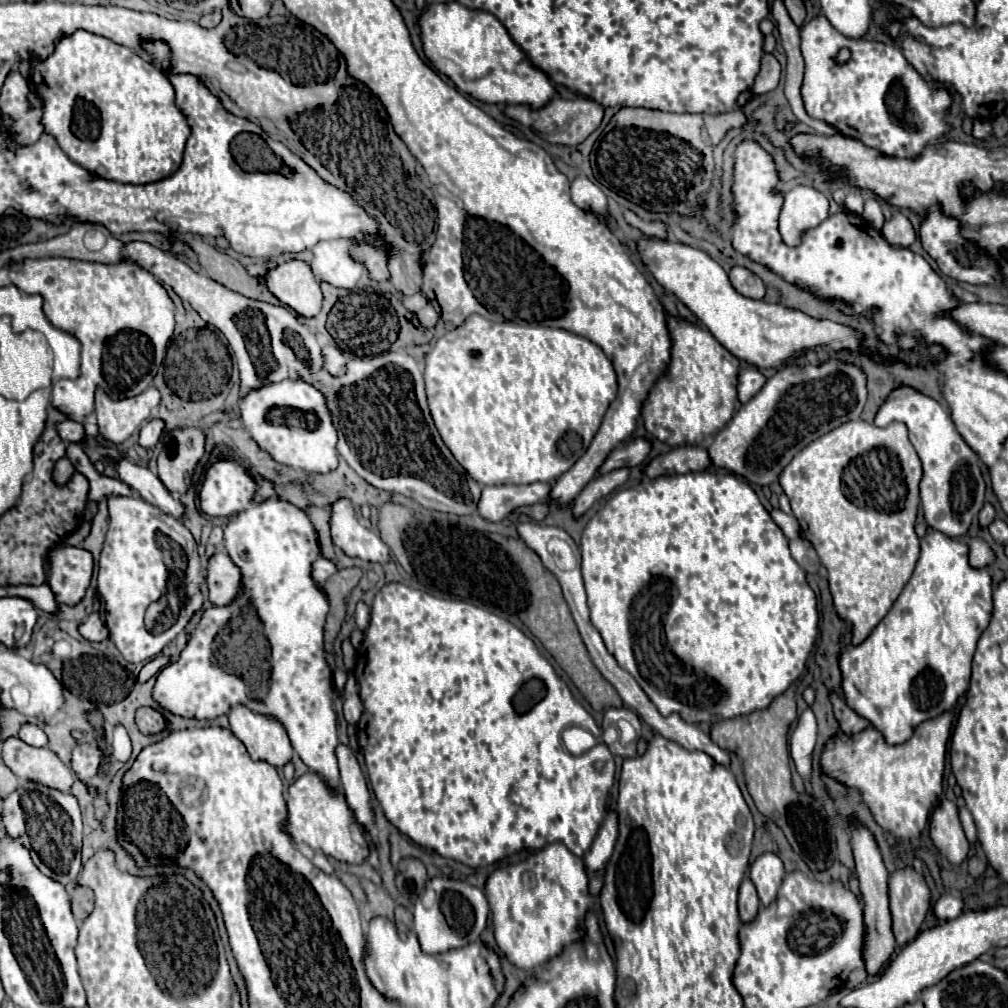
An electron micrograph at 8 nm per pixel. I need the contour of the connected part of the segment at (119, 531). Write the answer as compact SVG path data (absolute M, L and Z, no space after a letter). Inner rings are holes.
M109 496L109 514L111 514L111 522L109 522L109 530L107 530L107 538L105 538L105 546L101 552L101 560L99 560L99 574L97 574L97 590L101 594L103 600L103 610L101 610L101 618L109 630L109 640L117 646L117 650L121 652L121 656L133 664L143 664L151 658L155 658L189 622L189 618L201 610L201 600L203 600L203 576L201 576L201 564L199 564L199 556L197 556L197 544L191 536L191 532L173 516L161 512L161 508L153 508L149 502L135 498L135 496Z

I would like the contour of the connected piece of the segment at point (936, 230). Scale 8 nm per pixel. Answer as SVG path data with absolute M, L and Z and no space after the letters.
M931 208L923 216L919 236L921 236L923 248L939 264L939 268L941 268L941 272L945 276L951 276L955 280L969 282L969 284L985 284L985 278L1001 278L1001 274L999 274L997 264L993 262L993 258L981 254L971 242L967 242L963 236L959 236L959 222L955 218L941 216L939 208Z

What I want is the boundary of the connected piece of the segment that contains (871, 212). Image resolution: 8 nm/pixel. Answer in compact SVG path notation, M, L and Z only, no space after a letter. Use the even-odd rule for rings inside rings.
M867 200L867 202L865 202L865 212L863 212L861 216L863 216L869 224L873 224L873 228L877 228L877 230L881 232L885 218L881 216L881 206L879 206L877 200Z

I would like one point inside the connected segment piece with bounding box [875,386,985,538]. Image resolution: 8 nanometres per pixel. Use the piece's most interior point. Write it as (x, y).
(952, 488)

